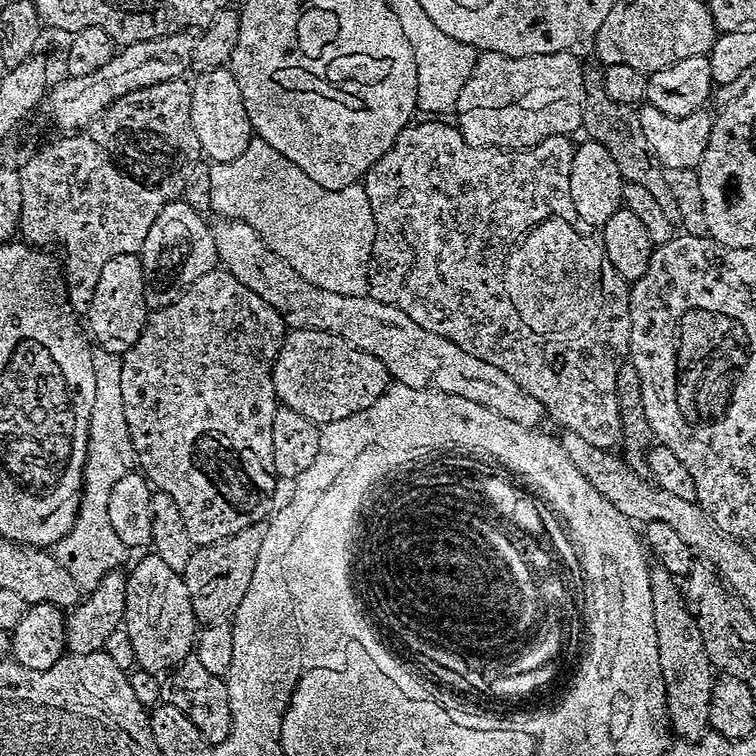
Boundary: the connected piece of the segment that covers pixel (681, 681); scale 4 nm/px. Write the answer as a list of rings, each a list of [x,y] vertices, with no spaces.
[[[656,566],[648,572],[650,582],[650,602],[654,610],[654,634],[658,640],[658,666],[660,677],[664,680],[664,706],[667,719],[672,719],[672,728],[679,739],[684,742],[695,742],[709,731],[710,698],[712,697],[712,682],[714,669],[708,661],[706,646],[702,646],[702,634],[698,634],[698,626],[690,614],[684,601],[684,593],[677,577],[671,576],[666,569]]]

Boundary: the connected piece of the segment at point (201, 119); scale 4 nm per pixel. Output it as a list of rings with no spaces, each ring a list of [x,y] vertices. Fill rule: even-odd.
[[[229,67],[209,68],[201,71],[193,81],[192,108],[197,137],[203,155],[213,163],[231,164],[248,149],[254,138],[252,119],[244,99],[244,91]]]

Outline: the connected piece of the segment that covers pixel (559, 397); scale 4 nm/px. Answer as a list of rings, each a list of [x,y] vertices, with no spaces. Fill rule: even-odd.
[[[424,118],[421,124],[419,122],[407,124],[390,146],[390,150],[386,150],[386,154],[382,154],[382,158],[378,158],[378,162],[374,162],[371,172],[366,177],[368,196],[374,201],[376,207],[376,237],[372,243],[372,264],[374,265],[375,287],[376,284],[380,287],[379,295],[395,304],[396,307],[409,312],[415,320],[420,321],[427,328],[431,328],[439,336],[454,341],[470,354],[488,360],[494,366],[498,366],[498,370],[510,374],[510,378],[514,378],[514,382],[518,382],[520,388],[525,388],[531,396],[538,398],[538,402],[542,402],[545,413],[551,419],[553,416],[561,424],[561,429],[578,434],[578,438],[586,438],[586,442],[590,442],[595,448],[615,449],[615,444],[619,442],[620,436],[622,437],[616,379],[621,364],[625,363],[628,356],[628,343],[630,342],[629,281],[623,280],[618,274],[618,270],[614,270],[613,265],[598,268],[598,284],[596,284],[596,292],[592,294],[594,298],[592,298],[590,306],[586,306],[580,314],[576,314],[578,322],[570,324],[564,330],[544,330],[542,332],[540,328],[534,328],[534,324],[528,324],[528,320],[522,316],[524,312],[530,312],[530,310],[520,310],[518,304],[510,302],[510,246],[516,246],[524,238],[524,232],[534,232],[534,230],[540,232],[542,226],[546,226],[548,222],[575,224],[574,230],[581,228],[580,215],[578,210],[574,210],[574,202],[570,198],[570,170],[576,153],[574,144],[571,144],[571,139],[568,136],[551,136],[538,142],[532,148],[519,150],[490,148],[482,144],[468,143],[459,127],[452,125],[451,128],[450,125],[443,124],[440,120],[443,119]],[[536,204],[552,204],[552,208],[548,208],[547,216],[541,220],[536,220],[536,216],[540,216],[540,208],[536,208]]]

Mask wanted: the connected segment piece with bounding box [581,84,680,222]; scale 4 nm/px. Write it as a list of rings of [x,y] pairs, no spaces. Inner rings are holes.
[[[590,84],[587,88],[587,102],[584,104],[581,127],[583,131],[586,130],[585,135],[589,139],[598,141],[612,152],[623,181],[645,186],[646,190],[649,190],[650,194],[660,203],[666,218],[674,222],[679,221],[678,206],[671,194],[671,189],[667,188],[665,168],[654,154],[654,146],[650,145],[646,130],[642,127],[639,111],[631,103],[612,96],[605,85]],[[664,192],[668,192],[668,200],[664,200]]]

